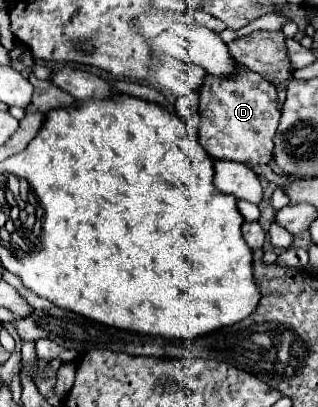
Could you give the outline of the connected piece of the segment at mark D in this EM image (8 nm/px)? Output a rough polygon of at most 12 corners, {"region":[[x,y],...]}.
{"region":[[239,65],[199,93],[215,159],[273,159],[277,89]]}

